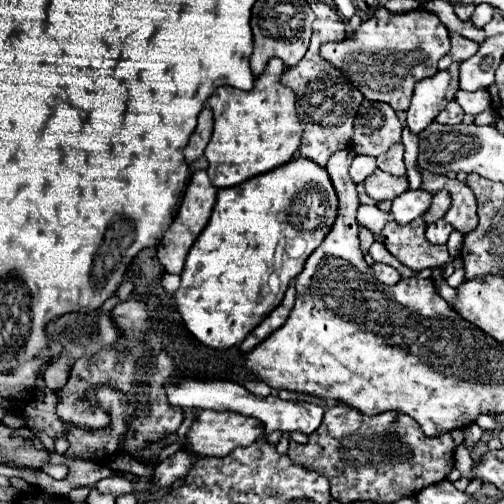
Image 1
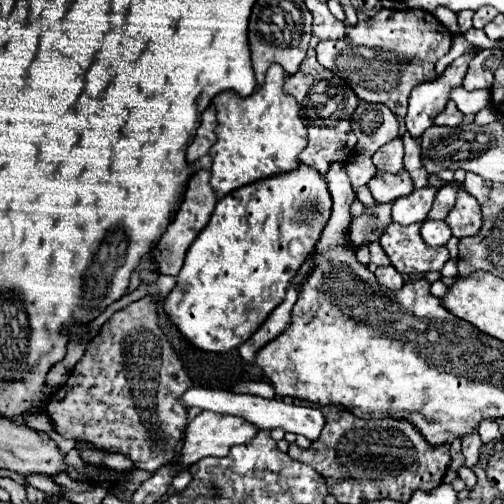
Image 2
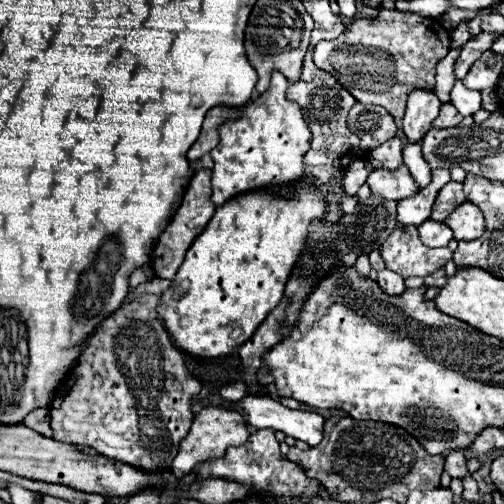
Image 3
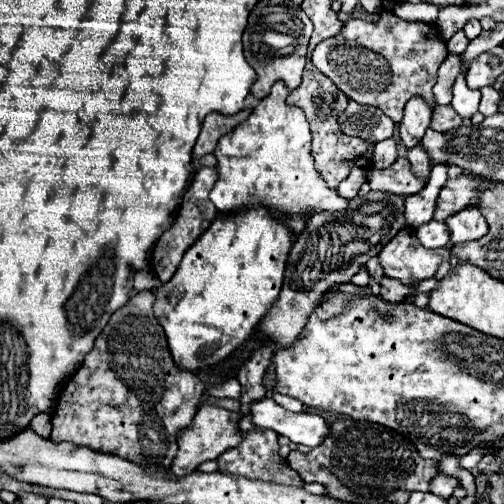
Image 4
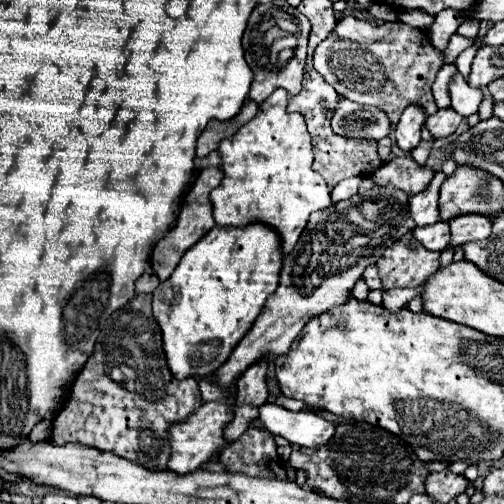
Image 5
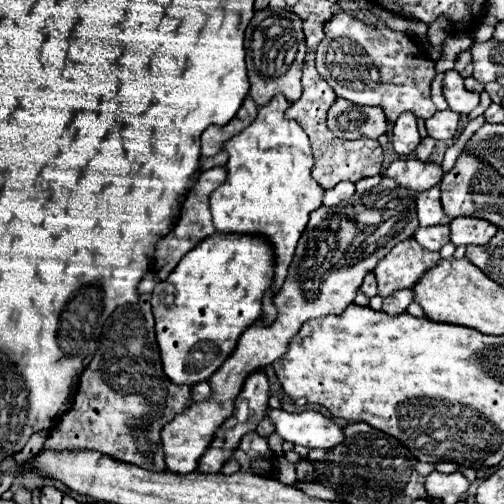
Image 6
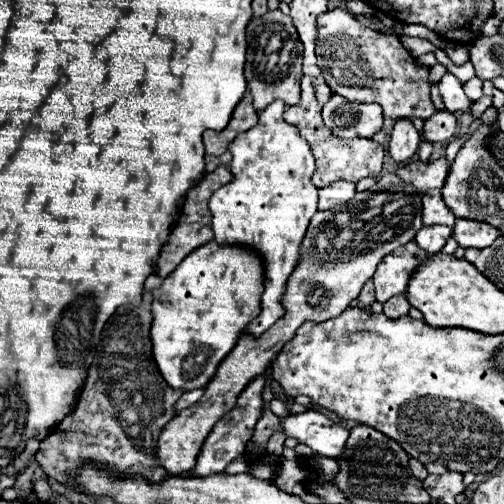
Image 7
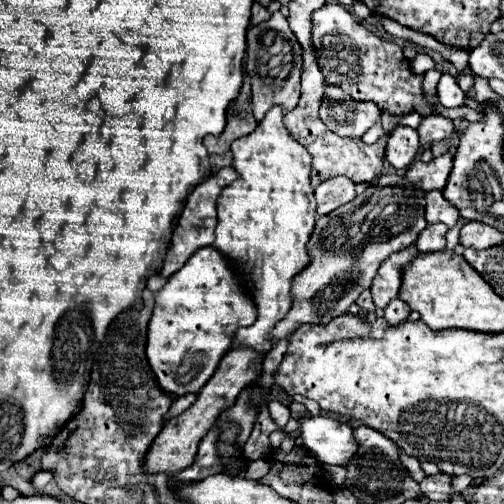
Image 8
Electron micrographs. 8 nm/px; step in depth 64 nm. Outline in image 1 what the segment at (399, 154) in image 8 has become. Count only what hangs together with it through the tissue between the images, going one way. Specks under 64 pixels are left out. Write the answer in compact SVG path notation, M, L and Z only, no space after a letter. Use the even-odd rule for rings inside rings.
M452 64L452 68L438 72L432 78L424 78L420 80L420 84L416 84L410 108L406 112L410 132L422 132L438 116L438 112L442 112L442 108L456 96L458 66L460 64Z

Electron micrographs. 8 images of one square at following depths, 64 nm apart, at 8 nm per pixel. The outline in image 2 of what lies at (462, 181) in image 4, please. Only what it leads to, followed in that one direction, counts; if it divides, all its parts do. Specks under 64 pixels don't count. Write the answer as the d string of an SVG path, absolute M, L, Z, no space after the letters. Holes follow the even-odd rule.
M454 186L440 188L434 198L434 206L428 214L428 220L444 220L448 216L448 212L452 210L454 202L456 202L456 188Z

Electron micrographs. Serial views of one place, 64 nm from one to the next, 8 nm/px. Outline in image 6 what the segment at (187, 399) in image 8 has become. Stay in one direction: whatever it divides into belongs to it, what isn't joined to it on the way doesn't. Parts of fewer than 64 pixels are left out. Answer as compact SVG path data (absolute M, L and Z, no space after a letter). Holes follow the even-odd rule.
M200 382L198 386L192 388L192 400L194 402L202 402L202 400L208 400L212 396L212 388L208 382Z

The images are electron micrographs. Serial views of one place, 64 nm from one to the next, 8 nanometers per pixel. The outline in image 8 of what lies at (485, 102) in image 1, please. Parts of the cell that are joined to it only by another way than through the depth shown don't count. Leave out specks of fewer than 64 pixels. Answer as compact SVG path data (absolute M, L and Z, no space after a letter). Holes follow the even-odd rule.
M444 74L440 78L438 96L440 96L440 104L446 108L456 108L456 106L466 104L466 94L460 90L460 86L452 74Z

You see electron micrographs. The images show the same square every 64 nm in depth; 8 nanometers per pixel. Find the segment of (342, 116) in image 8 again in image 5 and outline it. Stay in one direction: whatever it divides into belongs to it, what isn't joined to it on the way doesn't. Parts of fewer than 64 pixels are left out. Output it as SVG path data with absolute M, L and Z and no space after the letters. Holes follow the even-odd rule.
M344 98L332 116L332 128L346 138L368 138L378 142L390 134L392 124L378 108L364 108Z

